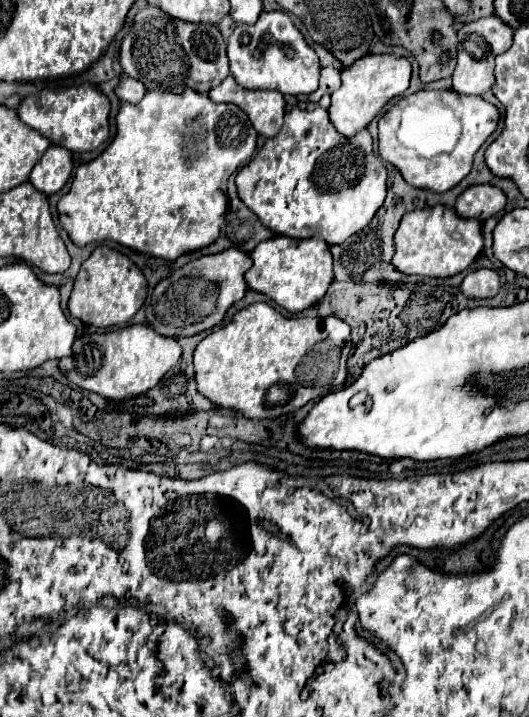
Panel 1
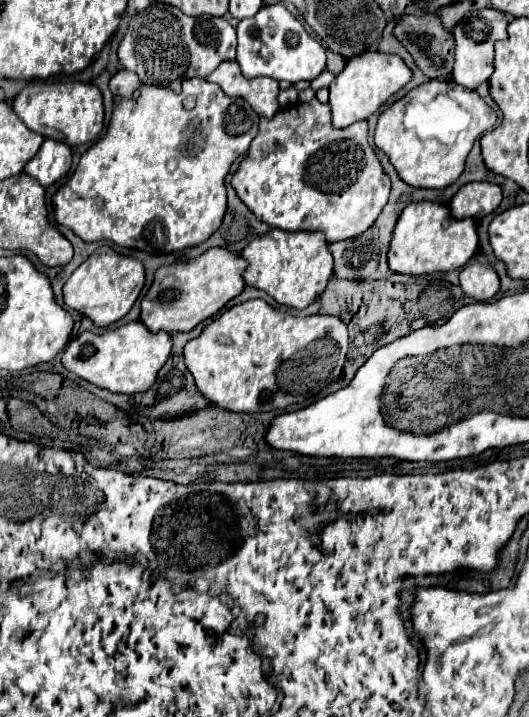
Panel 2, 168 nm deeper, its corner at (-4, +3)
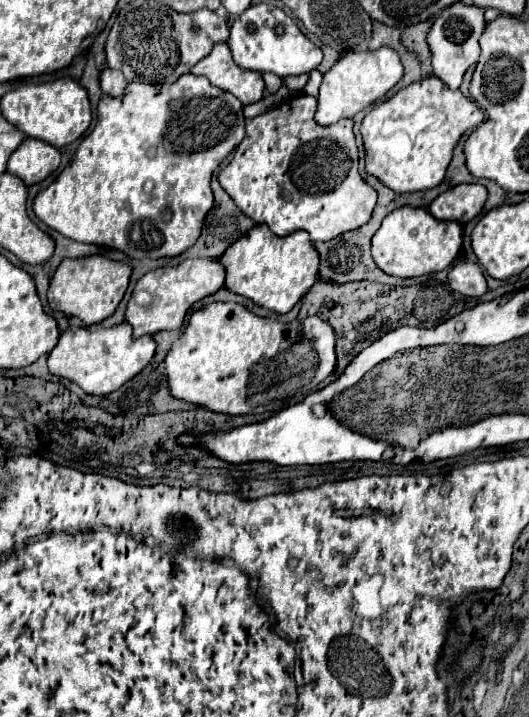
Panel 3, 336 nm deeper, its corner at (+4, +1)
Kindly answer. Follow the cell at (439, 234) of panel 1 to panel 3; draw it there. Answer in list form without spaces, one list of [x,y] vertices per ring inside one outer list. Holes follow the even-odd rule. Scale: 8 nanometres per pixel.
[[[403,206],[387,214],[373,236],[371,254],[375,264],[391,276],[413,278],[445,270],[461,248],[461,226],[457,222],[443,222],[433,218],[425,208]]]

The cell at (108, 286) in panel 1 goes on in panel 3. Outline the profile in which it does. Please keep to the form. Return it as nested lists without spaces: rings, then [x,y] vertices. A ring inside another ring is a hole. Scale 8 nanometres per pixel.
[[[101,254],[87,258],[65,258],[53,274],[51,286],[47,290],[49,308],[67,316],[77,316],[85,324],[97,324],[115,312],[129,286],[129,276],[131,268],[127,264],[113,262]]]

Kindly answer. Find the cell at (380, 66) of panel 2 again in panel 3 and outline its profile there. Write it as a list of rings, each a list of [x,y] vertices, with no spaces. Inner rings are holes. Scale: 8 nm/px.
[[[383,46],[375,52],[347,52],[343,58],[335,62],[335,66],[323,76],[319,88],[319,106],[315,112],[315,122],[321,126],[329,126],[339,122],[341,118],[353,118],[363,108],[379,102],[385,94],[399,82],[403,76],[403,66],[395,50]]]

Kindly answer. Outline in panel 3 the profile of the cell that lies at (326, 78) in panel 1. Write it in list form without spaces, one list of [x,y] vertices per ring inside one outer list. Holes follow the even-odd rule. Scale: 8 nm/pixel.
[[[299,74],[299,76],[285,76],[285,78],[283,78],[283,84],[285,84],[289,90],[293,90],[293,92],[303,90],[303,86],[307,84],[307,74]]]

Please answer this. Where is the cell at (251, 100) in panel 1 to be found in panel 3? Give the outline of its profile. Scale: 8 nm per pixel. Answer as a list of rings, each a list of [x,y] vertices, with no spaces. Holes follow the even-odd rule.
[[[217,42],[213,50],[191,68],[191,74],[205,76],[213,86],[231,92],[243,104],[251,104],[263,98],[265,84],[261,74],[237,68],[225,42]]]

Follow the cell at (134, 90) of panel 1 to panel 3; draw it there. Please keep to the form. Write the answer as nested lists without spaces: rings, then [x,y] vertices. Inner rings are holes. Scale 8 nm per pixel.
[[[105,68],[101,72],[99,82],[101,82],[103,94],[109,94],[109,96],[123,96],[123,90],[127,86],[127,80],[125,80],[123,72],[115,72],[111,68]]]

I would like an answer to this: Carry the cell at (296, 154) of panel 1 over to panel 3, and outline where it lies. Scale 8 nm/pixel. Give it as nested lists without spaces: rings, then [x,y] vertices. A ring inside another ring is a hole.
[[[301,94],[281,102],[279,106],[247,118],[245,138],[237,146],[233,160],[217,174],[219,184],[235,200],[245,216],[257,224],[267,224],[275,234],[287,236],[297,230],[311,234],[311,240],[333,240],[335,236],[355,230],[371,218],[377,192],[359,174],[359,156],[353,136],[353,120],[345,118],[333,126],[319,126],[313,116],[317,98]]]

